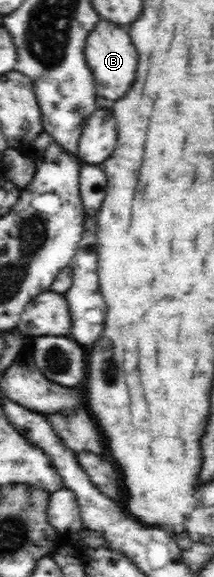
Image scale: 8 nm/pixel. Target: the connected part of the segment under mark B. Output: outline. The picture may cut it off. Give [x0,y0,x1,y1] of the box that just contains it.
[83,21,137,99]

